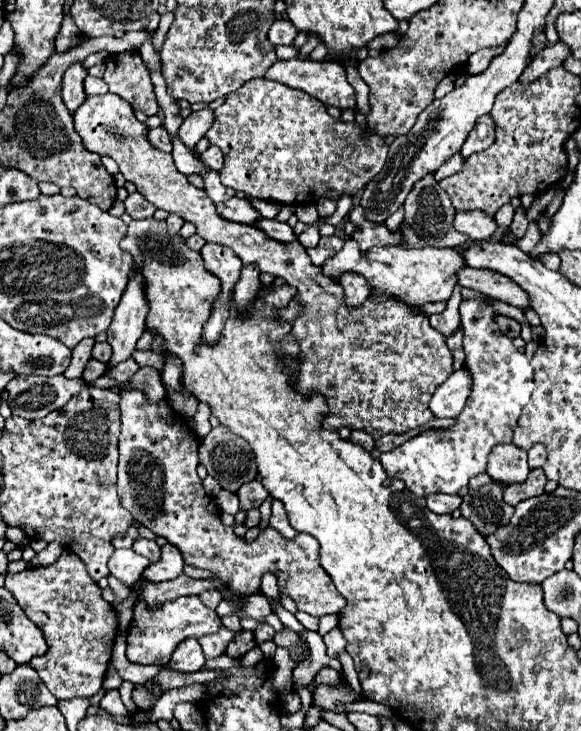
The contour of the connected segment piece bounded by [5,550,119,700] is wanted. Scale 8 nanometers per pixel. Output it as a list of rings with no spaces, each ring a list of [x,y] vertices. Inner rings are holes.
[[[65,550],[51,566],[27,568],[21,574],[7,576],[5,586],[47,640],[49,650],[33,658],[29,666],[37,670],[49,692],[57,700],[95,696],[101,690],[111,660],[119,616],[117,610],[101,598],[101,588],[87,574],[83,560],[75,552]]]

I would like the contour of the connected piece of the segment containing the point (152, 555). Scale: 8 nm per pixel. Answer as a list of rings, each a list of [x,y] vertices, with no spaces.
[[[139,538],[139,540],[135,540],[133,550],[135,550],[135,552],[141,552],[141,554],[143,554],[145,558],[149,558],[151,562],[159,562],[161,548],[157,546],[157,542],[155,542],[155,540],[145,540],[145,538]]]

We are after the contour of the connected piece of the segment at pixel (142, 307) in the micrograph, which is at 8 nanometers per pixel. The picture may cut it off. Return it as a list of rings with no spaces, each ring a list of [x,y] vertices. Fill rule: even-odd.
[[[137,270],[127,284],[119,306],[115,308],[111,326],[107,330],[107,342],[113,346],[113,356],[109,364],[127,360],[133,354],[135,344],[145,330],[145,318],[149,306],[143,288],[145,288],[145,278]]]

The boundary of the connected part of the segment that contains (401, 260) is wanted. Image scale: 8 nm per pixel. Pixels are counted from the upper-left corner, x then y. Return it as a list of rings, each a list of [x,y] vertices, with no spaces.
[[[347,240],[343,250],[339,250],[327,264],[323,272],[331,278],[339,278],[343,272],[357,272],[373,284],[373,294],[377,300],[395,296],[409,306],[419,306],[427,302],[449,300],[453,286],[457,284],[457,272],[465,268],[465,258],[457,248],[373,248],[363,256],[353,240]]]

